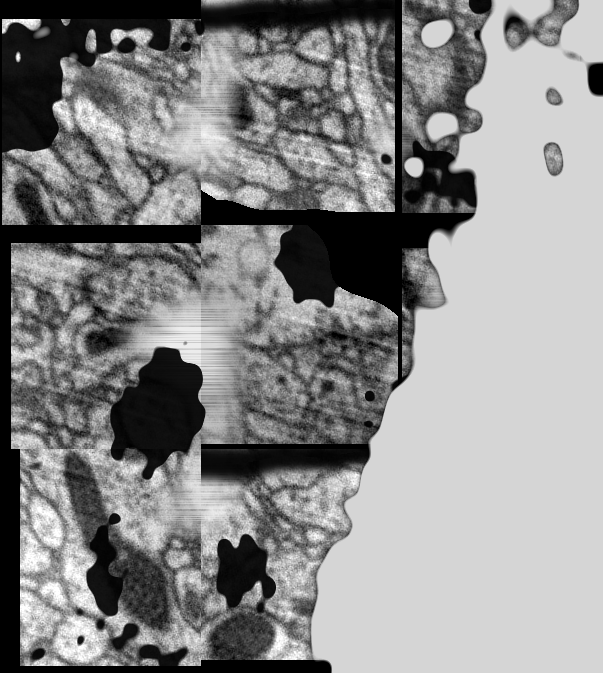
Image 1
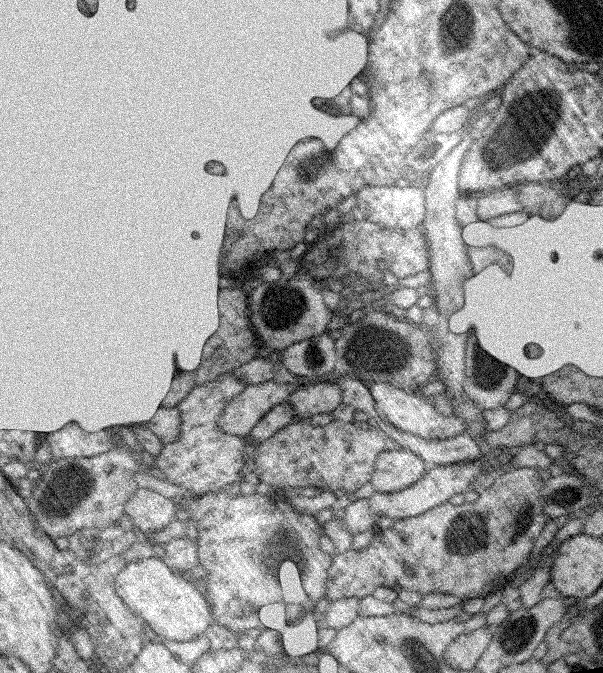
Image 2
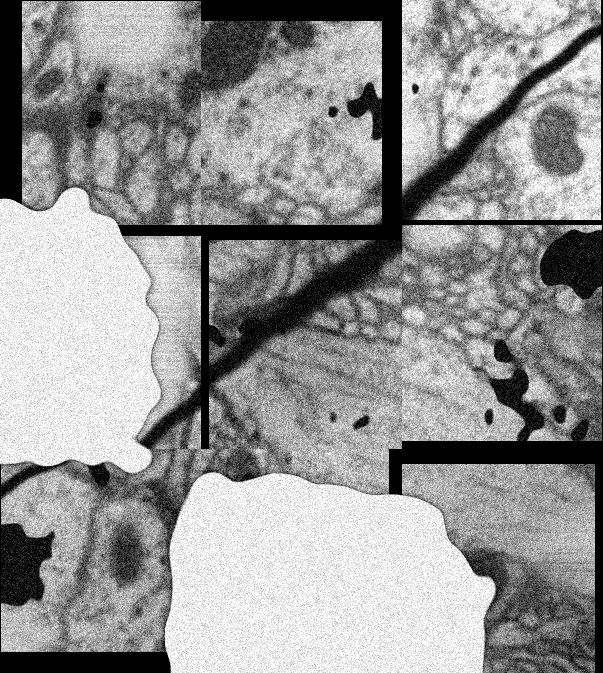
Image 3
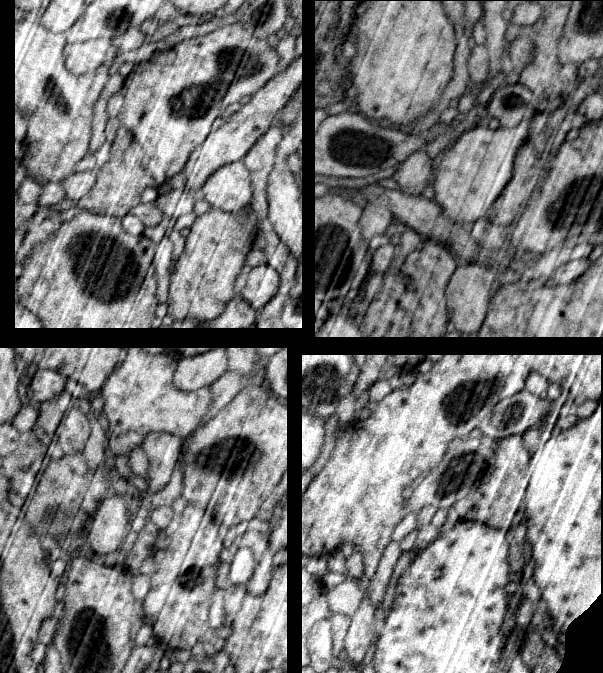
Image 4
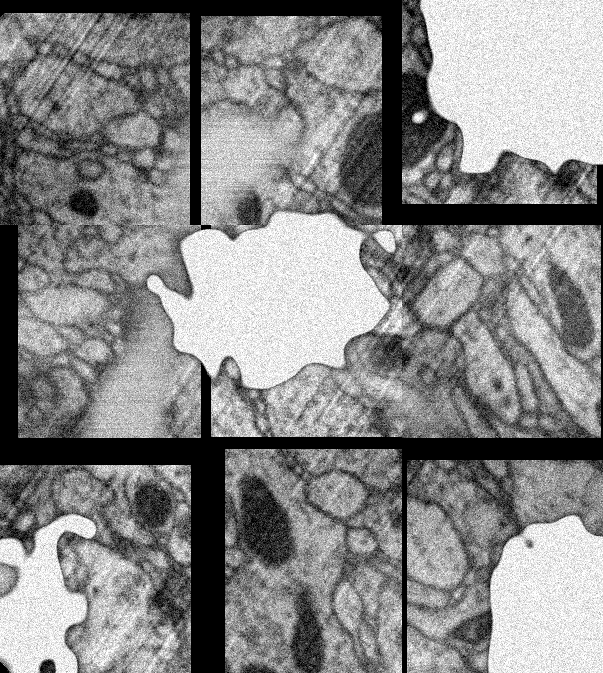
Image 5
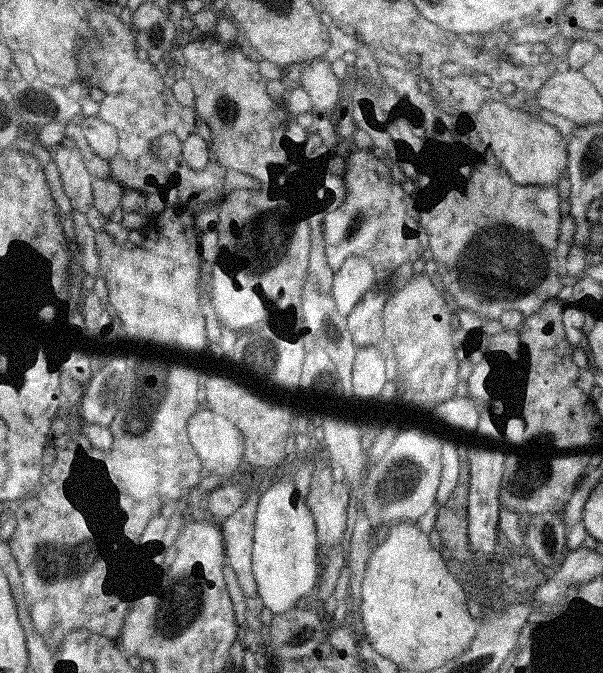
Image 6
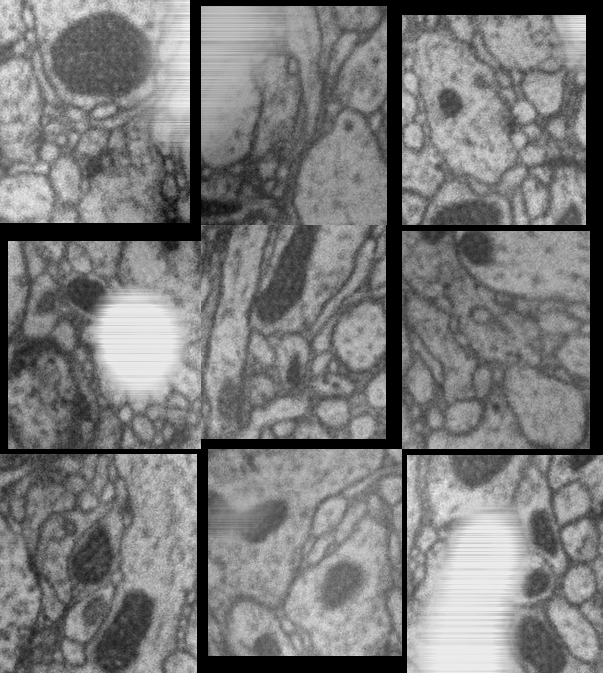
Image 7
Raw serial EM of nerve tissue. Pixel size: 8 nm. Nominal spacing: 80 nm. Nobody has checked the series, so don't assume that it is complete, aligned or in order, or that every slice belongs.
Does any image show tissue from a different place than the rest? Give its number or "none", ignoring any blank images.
3

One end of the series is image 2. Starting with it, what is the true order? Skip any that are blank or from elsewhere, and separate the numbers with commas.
2, 4, 6, 7, 5, 1

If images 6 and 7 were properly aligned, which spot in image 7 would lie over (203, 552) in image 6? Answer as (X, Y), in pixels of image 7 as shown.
(374, 534)

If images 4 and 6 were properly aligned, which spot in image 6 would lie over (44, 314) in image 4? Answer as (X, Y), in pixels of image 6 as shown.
(517, 186)

